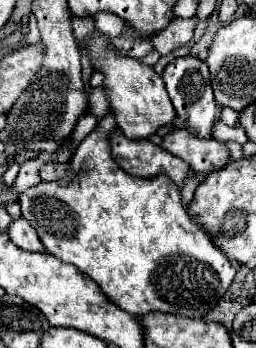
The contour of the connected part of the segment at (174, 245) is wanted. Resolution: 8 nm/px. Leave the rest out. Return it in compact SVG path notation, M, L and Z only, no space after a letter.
M101 122L87 138L83 138L71 158L71 176L59 182L41 182L23 192L19 196L21 214L37 230L39 240L49 254L61 262L77 266L123 310L135 316L165 312L203 318L217 306L231 286L235 276L233 264L229 264L225 254L213 246L209 236L189 218L187 210L181 208L181 192L167 176L135 178L125 174L113 162L109 152L109 132L111 128Z

